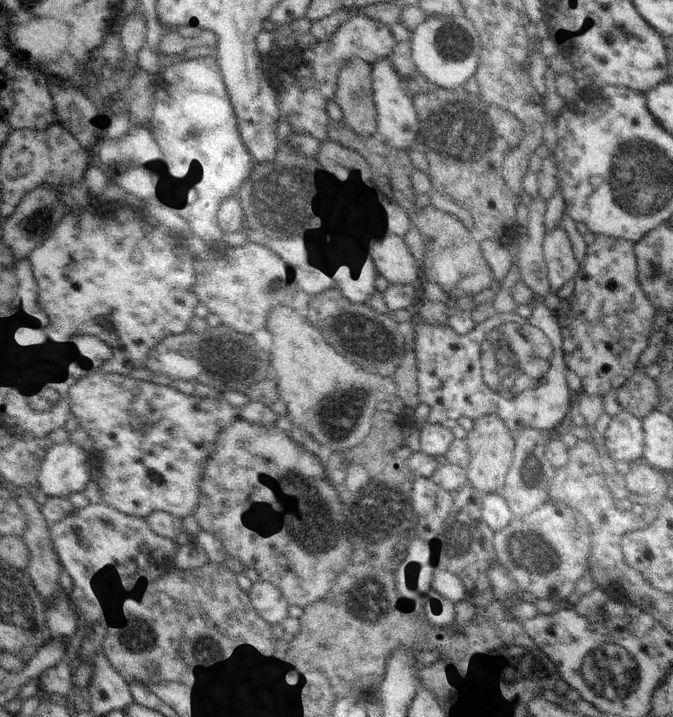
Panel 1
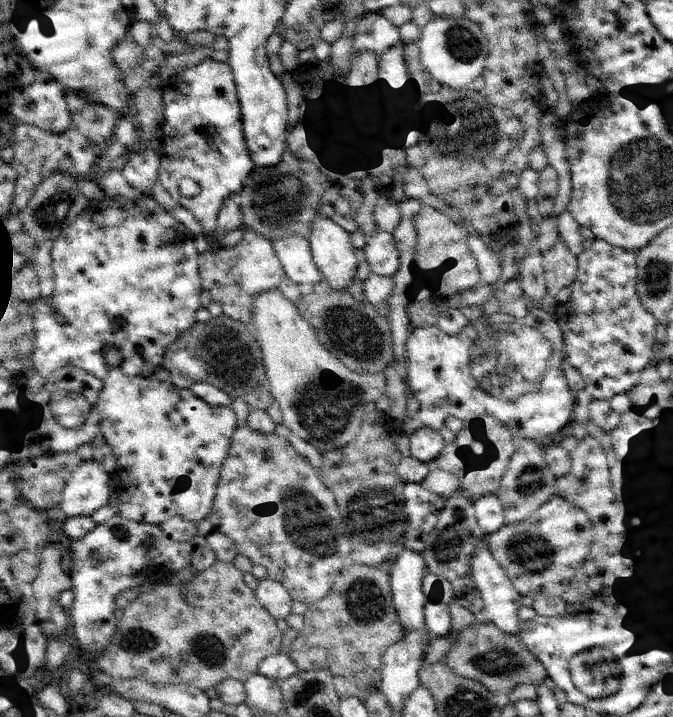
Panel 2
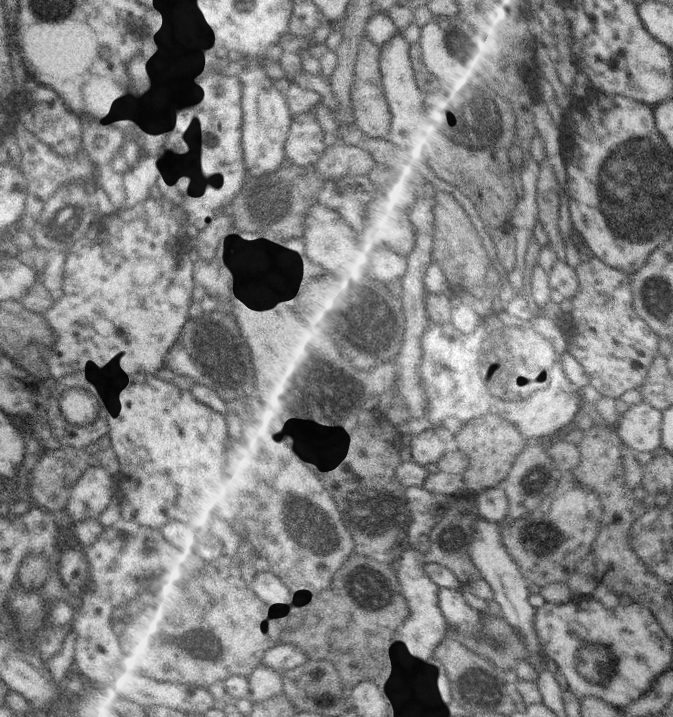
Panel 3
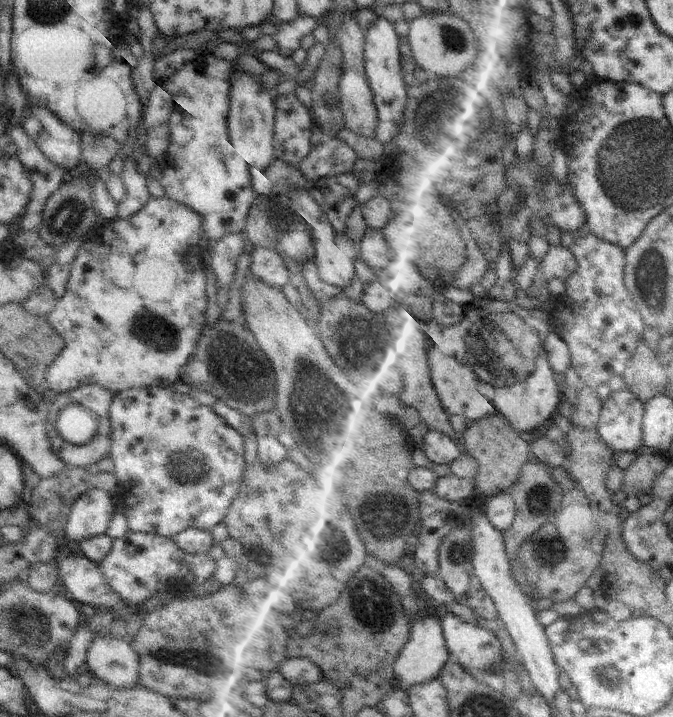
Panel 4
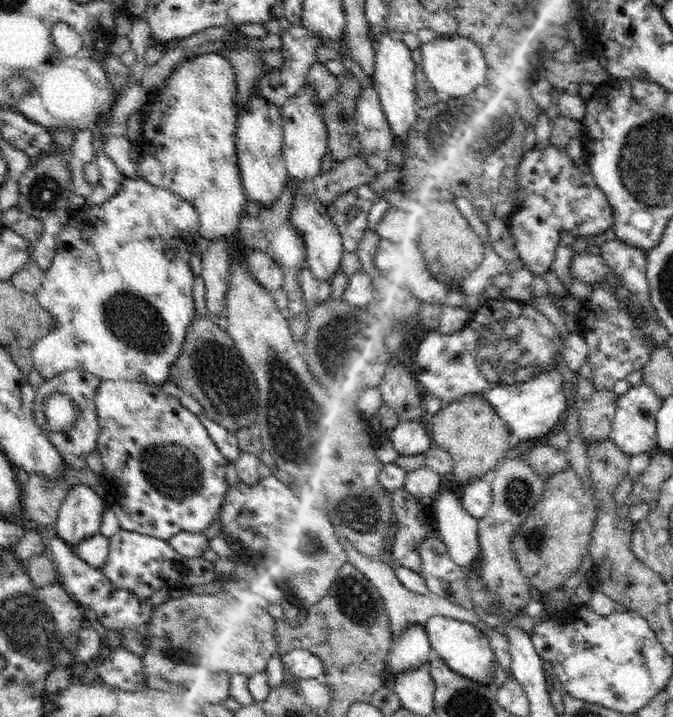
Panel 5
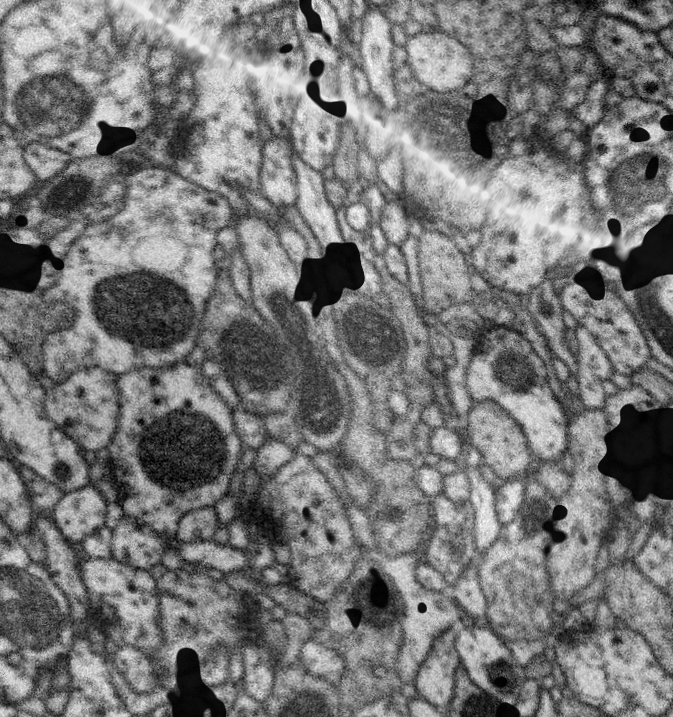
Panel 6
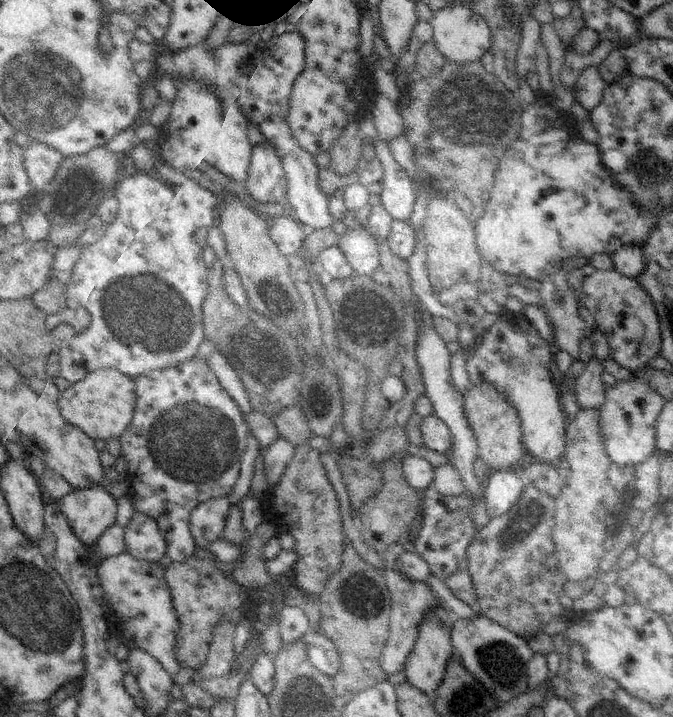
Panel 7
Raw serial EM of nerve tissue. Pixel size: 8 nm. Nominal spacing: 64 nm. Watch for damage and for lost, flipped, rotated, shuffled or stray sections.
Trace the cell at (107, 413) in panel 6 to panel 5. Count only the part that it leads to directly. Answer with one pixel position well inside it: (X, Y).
(83, 386)

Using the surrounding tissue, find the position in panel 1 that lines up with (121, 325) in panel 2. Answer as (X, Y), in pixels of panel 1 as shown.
(104, 326)

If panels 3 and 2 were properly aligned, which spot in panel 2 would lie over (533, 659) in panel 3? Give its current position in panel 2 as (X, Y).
(529, 674)

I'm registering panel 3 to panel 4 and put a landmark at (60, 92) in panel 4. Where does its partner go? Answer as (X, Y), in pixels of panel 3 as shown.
(64, 87)

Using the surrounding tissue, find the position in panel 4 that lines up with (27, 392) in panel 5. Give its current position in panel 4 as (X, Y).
(44, 410)

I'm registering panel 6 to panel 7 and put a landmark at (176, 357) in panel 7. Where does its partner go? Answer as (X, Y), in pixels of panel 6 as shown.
(171, 358)

